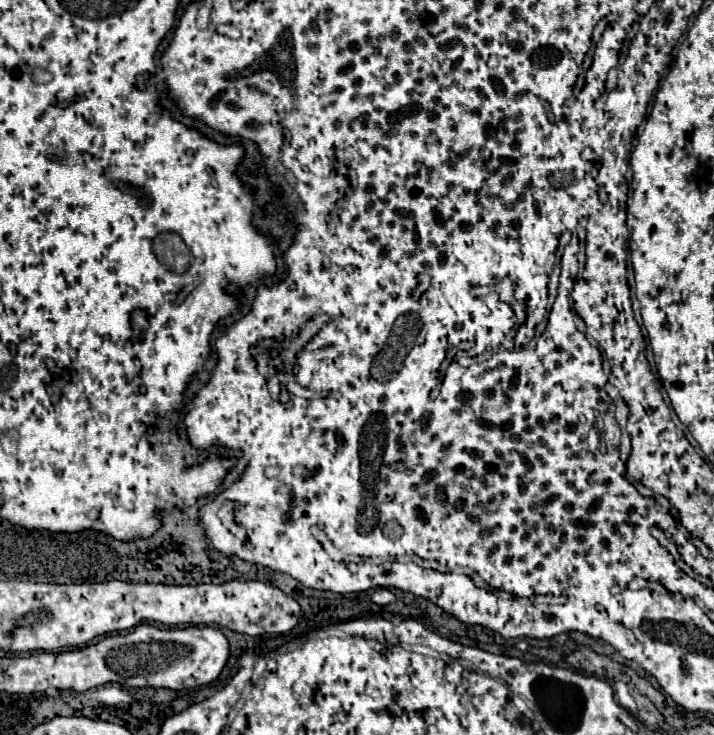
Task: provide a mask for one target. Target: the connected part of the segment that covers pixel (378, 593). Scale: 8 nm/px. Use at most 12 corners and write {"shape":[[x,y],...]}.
{"shape":[[375,589],[371,601],[377,605],[389,605],[395,595],[389,589]]}

